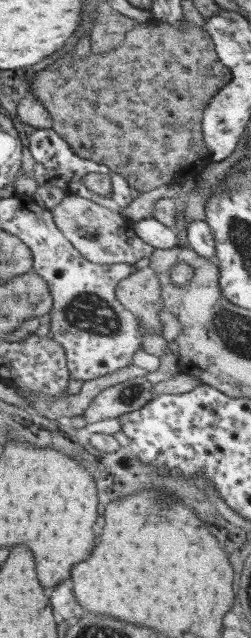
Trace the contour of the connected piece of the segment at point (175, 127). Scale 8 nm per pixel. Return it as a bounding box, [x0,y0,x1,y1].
[30,22,231,193]

